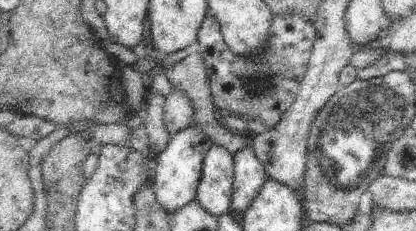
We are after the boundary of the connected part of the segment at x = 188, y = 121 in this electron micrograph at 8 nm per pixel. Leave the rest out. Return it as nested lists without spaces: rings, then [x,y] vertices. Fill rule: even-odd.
[[[174,89],[165,99],[165,116],[163,122],[173,138],[178,132],[188,129],[193,124],[195,109],[192,101],[182,90]]]

